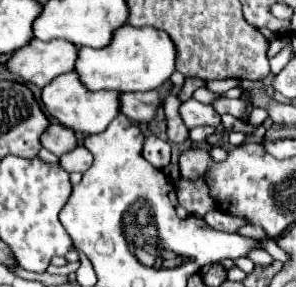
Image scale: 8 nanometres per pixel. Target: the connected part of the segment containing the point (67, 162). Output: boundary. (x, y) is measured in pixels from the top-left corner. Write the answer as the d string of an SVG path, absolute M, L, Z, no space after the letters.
M79 145L75 151L69 151L69 153L61 155L61 167L69 173L73 173L73 171L85 173L91 167L91 163L93 163L93 155L83 145Z

